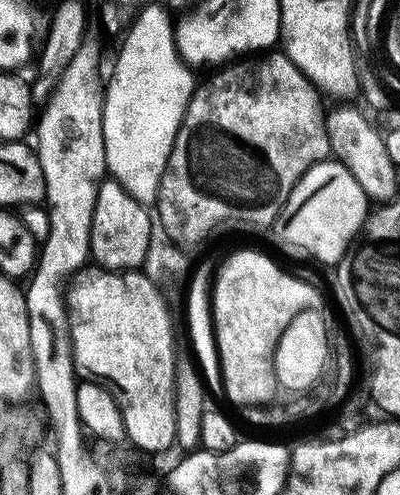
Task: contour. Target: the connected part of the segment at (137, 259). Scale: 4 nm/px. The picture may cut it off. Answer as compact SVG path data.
M103 181L98 186L96 209L92 213L90 259L107 271L125 273L141 268L146 261L148 241L152 230L152 215L145 206L137 203L115 181Z

